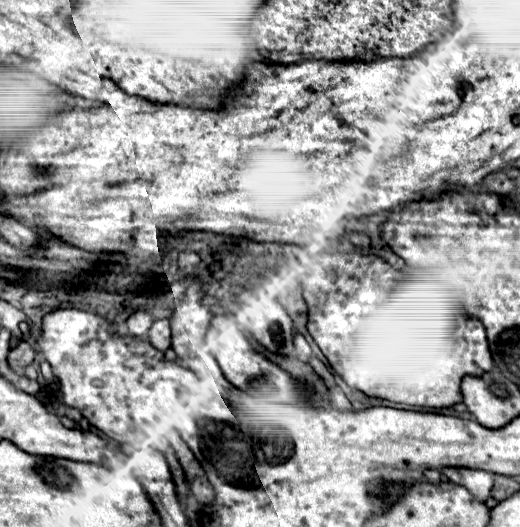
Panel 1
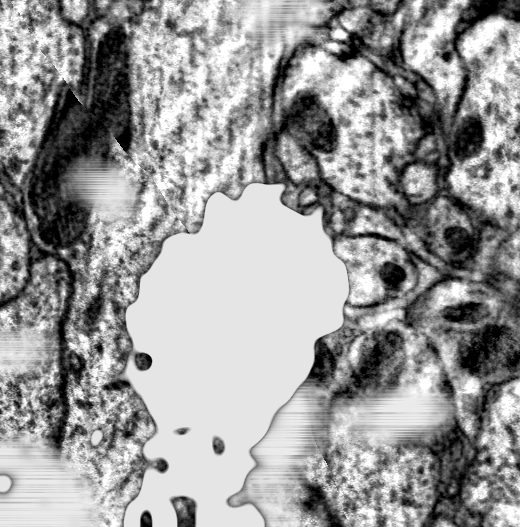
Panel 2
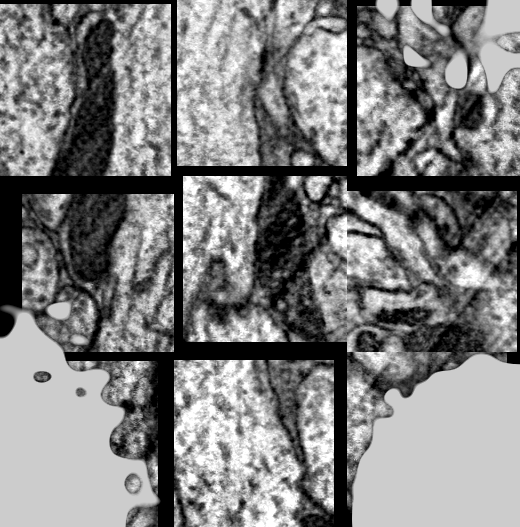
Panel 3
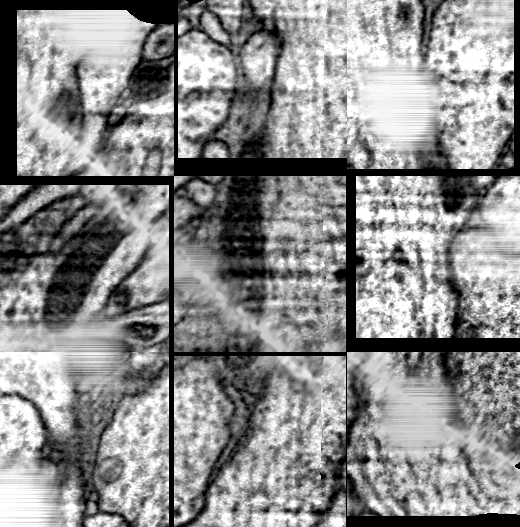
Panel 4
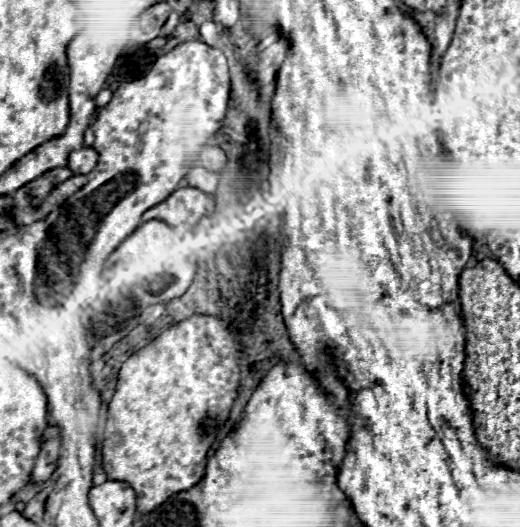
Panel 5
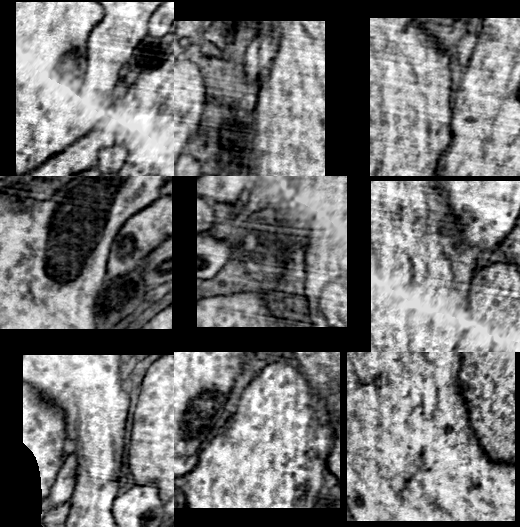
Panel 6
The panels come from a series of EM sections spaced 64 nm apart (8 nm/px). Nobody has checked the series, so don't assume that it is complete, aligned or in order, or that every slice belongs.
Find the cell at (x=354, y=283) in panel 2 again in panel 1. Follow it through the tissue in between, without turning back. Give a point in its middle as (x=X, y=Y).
(x=249, y=370)

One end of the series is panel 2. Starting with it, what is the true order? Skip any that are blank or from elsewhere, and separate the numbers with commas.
2, 3, 4, 5, 6, 1

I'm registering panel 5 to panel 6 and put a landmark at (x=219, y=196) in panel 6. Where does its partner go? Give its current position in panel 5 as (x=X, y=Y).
(x=183, y=225)

